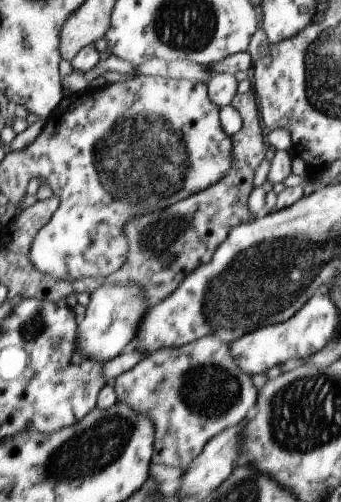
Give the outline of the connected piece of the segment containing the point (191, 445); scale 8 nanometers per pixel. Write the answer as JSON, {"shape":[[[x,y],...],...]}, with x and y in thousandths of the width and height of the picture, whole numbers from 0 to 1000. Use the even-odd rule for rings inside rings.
{"shape":[[[607,667],[537,691],[478,693],[428,705],[390,735],[349,747],[331,763],[346,799],[372,803],[408,827],[431,827],[455,851],[446,922],[537,936],[554,934],[622,871],[716,839],[742,821],[757,793],[736,749],[707,739],[677,711],[672,683],[630,667]]]}

